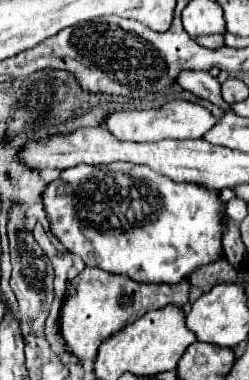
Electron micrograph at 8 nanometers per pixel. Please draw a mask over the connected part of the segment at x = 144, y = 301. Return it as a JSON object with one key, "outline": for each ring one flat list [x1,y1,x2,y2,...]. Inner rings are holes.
{"outline":[[85,268,67,286,67,300,61,308,61,334,79,362,95,360,101,342,127,324,133,324,147,312,159,310,167,304,185,306,187,302,189,280,181,280,181,284,141,284,129,280,129,276,117,276,101,268]]}

